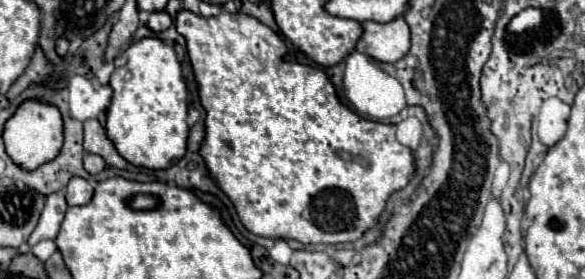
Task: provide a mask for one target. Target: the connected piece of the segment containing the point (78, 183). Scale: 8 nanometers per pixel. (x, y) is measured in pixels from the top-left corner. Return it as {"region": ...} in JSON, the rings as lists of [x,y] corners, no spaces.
{"region":[[[72,177],[66,187],[66,203],[68,205],[86,205],[92,197],[94,185],[82,177]]]}

